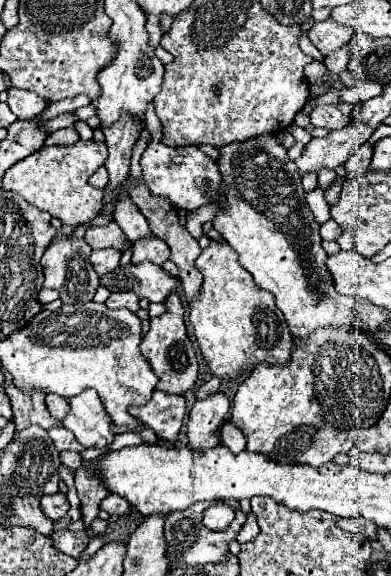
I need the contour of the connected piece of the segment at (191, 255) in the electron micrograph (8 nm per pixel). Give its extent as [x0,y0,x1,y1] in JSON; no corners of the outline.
[128,181,202,303]

